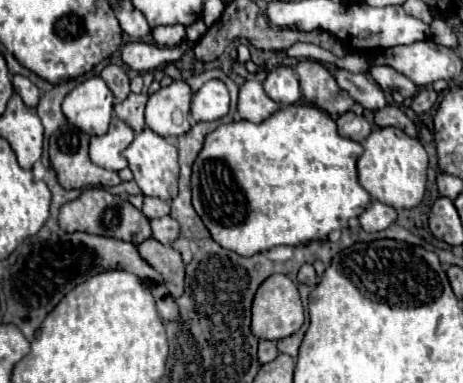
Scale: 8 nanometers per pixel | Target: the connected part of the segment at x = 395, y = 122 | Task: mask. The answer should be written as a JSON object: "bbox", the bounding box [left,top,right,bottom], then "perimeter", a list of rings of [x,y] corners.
{"bbox":[374,105,418,137],"perimeter":[[[386,105],[384,109],[378,109],[376,115],[374,115],[374,123],[378,127],[398,127],[398,129],[406,131],[406,135],[410,135],[410,137],[418,135],[412,119],[408,119],[406,113],[400,107],[394,107],[394,105]]]}

